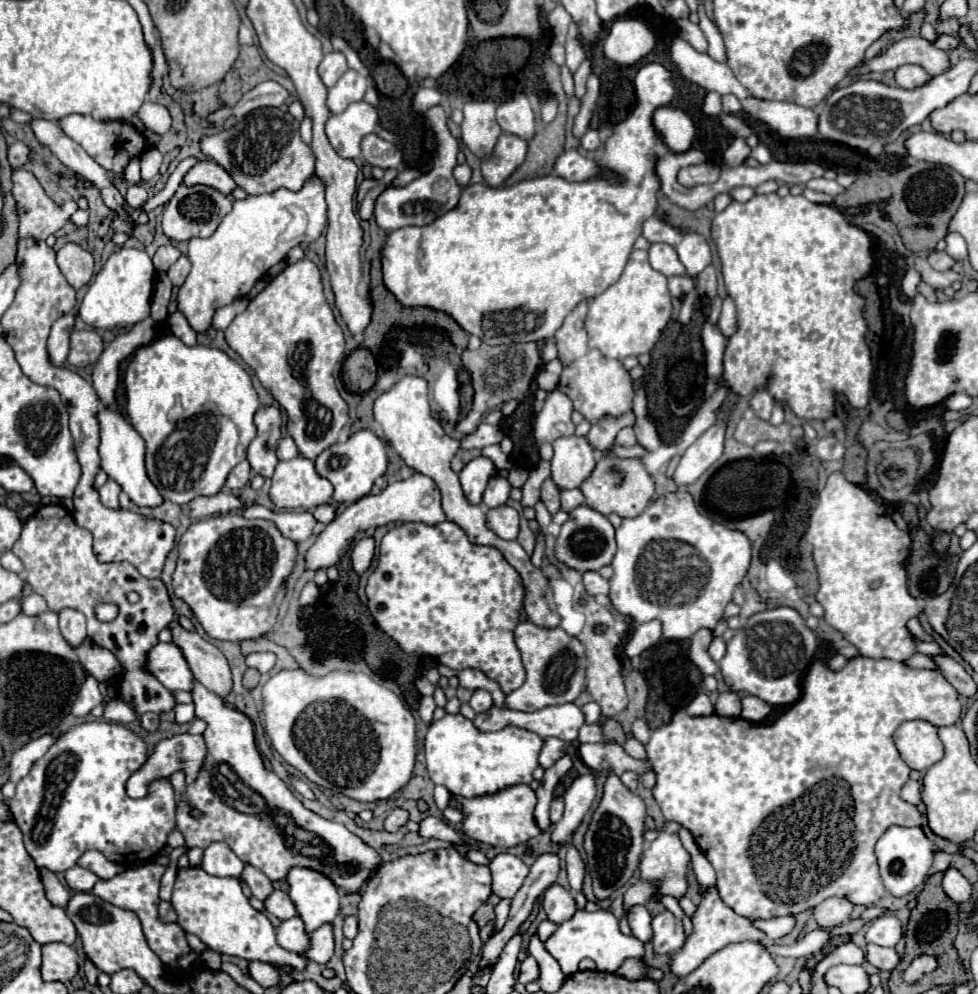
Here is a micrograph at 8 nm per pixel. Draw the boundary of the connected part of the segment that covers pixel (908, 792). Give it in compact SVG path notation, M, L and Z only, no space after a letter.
M909 780L903 790L901 790L901 798L905 802L911 802L911 804L921 804L921 784L917 780Z

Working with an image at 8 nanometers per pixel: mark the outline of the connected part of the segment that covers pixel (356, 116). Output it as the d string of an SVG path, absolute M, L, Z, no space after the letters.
M361 100L351 104L343 114L329 116L325 134L341 158L353 160L361 156L361 140L375 130L377 120L379 116L375 106Z

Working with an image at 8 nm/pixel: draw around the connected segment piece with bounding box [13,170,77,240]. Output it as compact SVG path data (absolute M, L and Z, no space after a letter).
M27 170L13 172L13 194L17 198L19 220L23 222L23 230L19 230L19 238L45 240L59 228L63 228L67 218L77 210L75 200L67 200L63 202L63 206L55 206L55 202L49 200L49 196L43 192L35 176Z

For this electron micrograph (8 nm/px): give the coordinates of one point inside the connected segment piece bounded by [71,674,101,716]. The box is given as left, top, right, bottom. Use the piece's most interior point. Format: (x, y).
(89, 695)

